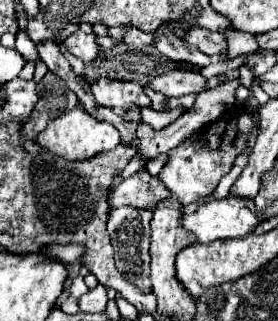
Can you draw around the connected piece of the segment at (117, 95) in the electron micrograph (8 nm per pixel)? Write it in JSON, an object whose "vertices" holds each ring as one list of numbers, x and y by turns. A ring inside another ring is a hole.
{"vertices":[[95,78,91,92,101,106,107,108,125,108,127,104,137,104,141,108,151,106,145,88,137,82,123,82,123,80,109,80,109,78]]}

